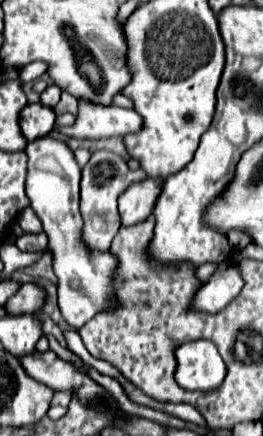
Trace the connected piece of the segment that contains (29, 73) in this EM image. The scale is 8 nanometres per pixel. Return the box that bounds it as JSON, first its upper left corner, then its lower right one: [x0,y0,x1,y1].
[21,62,47,82]

